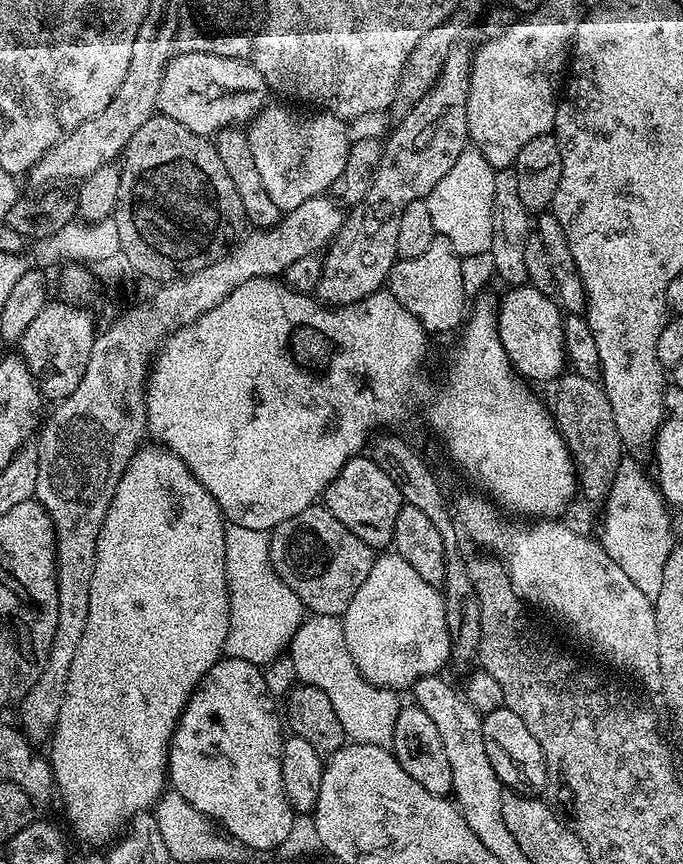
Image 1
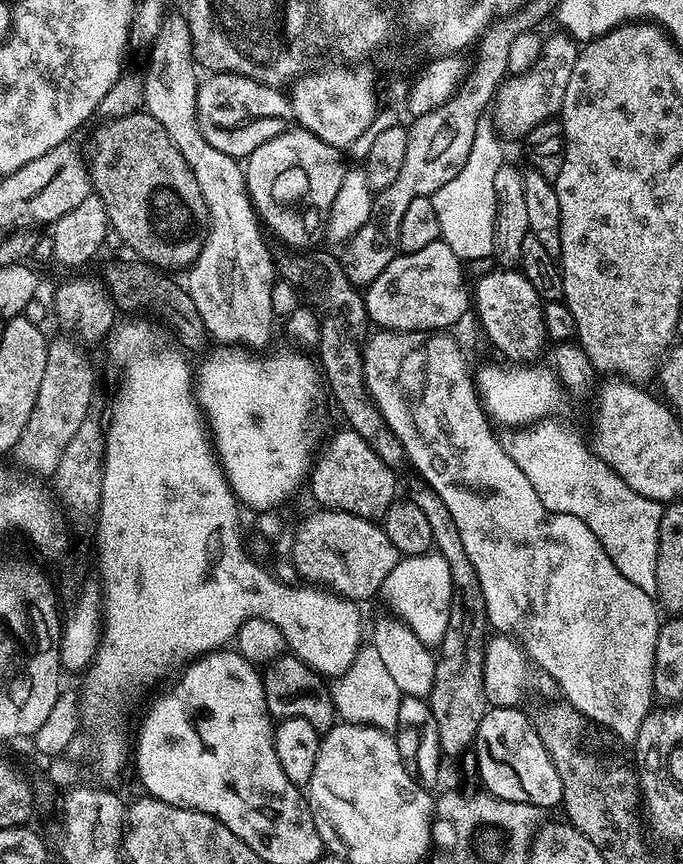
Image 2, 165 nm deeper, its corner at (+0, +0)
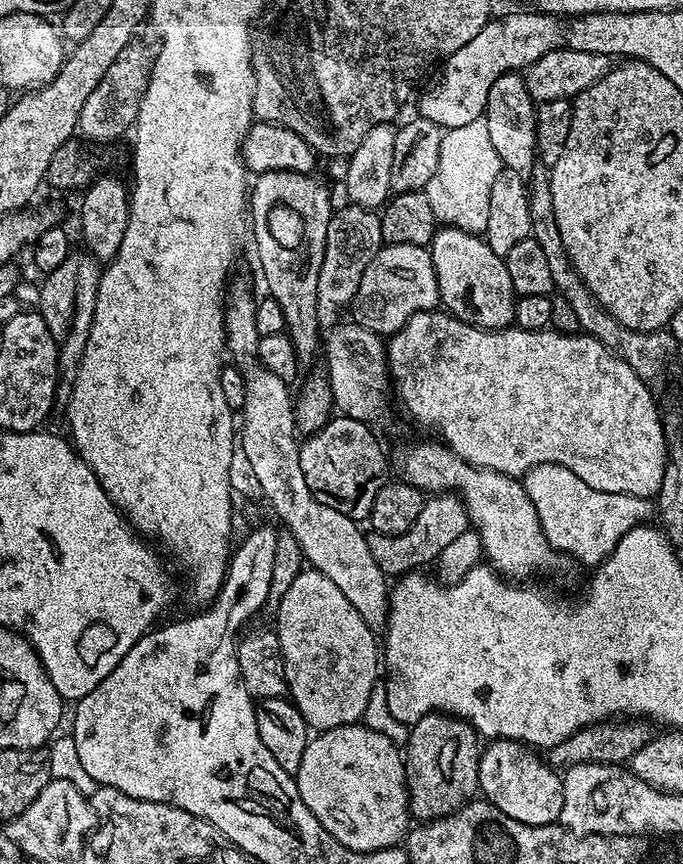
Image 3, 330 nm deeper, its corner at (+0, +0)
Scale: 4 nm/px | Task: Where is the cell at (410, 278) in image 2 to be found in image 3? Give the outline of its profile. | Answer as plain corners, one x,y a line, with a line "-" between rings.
389,244
382,247
373,261
366,266
356,297
351,302
350,313
352,312
351,319
355,323
361,324
366,330
375,332
381,338
388,338
393,332
403,328
407,320
414,318
414,314
433,311
439,304
440,290
431,251
425,246

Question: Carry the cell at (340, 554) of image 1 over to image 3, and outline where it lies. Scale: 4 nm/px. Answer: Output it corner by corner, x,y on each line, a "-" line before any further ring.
436,494
425,499
422,514
414,518
414,526
397,536
387,536
381,532
369,531
367,533
370,554
378,562
378,566
389,577
399,578
413,570
420,570
423,564
430,565
437,561
441,552
449,546
454,538
470,528
468,511
463,503
452,494

